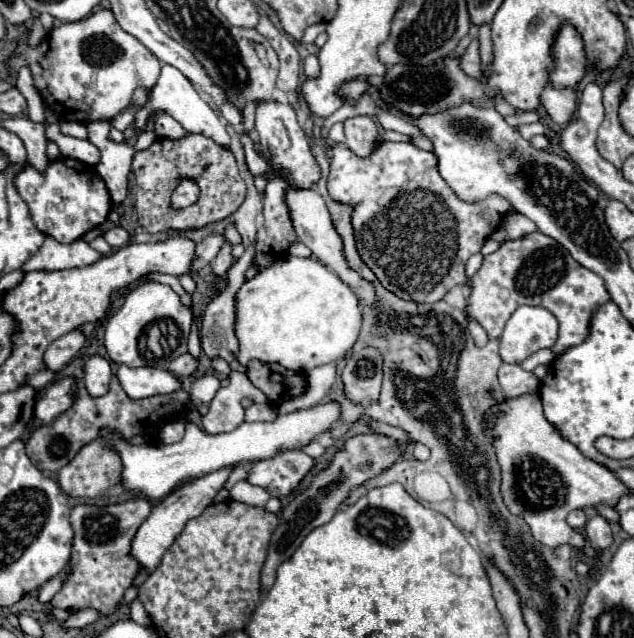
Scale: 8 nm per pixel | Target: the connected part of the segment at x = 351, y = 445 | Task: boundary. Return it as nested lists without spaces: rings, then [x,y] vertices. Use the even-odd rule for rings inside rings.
[[[365,434],[365,436],[353,436],[345,442],[345,446],[335,454],[331,466],[327,470],[321,470],[309,484],[307,490],[297,494],[281,514],[281,522],[277,530],[273,532],[271,544],[269,544],[269,554],[261,570],[261,594],[267,594],[269,588],[275,582],[275,572],[281,562],[285,562],[293,550],[303,542],[303,538],[315,530],[317,526],[323,526],[333,518],[333,514],[339,510],[341,502],[349,496],[349,490],[363,484],[365,480],[381,474],[389,466],[393,466],[401,458],[401,448],[399,442],[383,436],[383,434]]]

